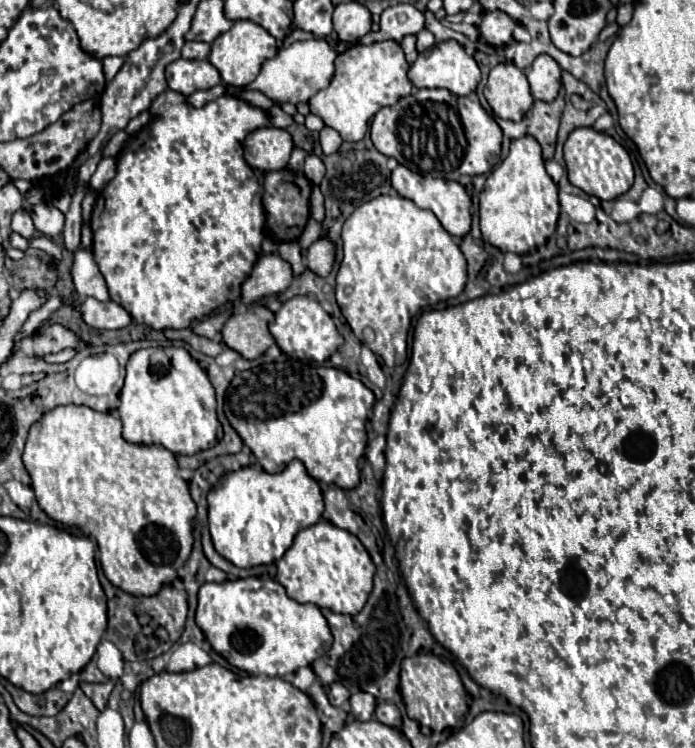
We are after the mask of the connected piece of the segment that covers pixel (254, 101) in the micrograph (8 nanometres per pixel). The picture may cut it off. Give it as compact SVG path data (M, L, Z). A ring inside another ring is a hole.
M243 91L239 97L251 105L264 110L268 110L274 104L272 100L268 99L268 97L260 93L260 91Z

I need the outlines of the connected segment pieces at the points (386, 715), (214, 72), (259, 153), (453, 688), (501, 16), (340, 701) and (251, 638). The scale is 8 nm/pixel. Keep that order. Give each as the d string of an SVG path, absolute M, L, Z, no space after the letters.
M378 701L376 705L376 711L374 711L376 719L384 725L390 725L394 729L402 729L402 717L400 717L400 711L394 703L390 701Z
M182 57L166 67L166 79L168 87L182 95L192 95L194 91L210 89L222 81L218 69L210 61Z
M262 127L252 131L244 141L244 159L250 167L260 171L284 169L294 149L292 137L286 129Z
M418 653L402 661L400 671L400 693L408 711L408 717L418 721L420 727L432 731L460 727L462 718L468 711L468 693L454 665L444 663L440 657L430 653Z
M486 11L482 13L482 23L480 23L480 35L494 47L502 47L510 43L512 31L516 23L510 19L504 11Z
M332 683L328 687L328 699L330 699L332 705L340 707L340 705L344 705L348 701L348 697L350 697L350 691L342 683Z
M246 577L224 583L204 583L198 591L196 625L212 649L230 665L258 675L284 677L322 657L332 645L332 633L316 605L302 605L286 595L286 589L266 577Z

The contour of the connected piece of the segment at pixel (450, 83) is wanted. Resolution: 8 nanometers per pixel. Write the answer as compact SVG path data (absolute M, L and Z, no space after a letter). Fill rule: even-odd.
M440 41L434 47L430 47L424 53L418 53L418 59L414 61L414 65L408 71L408 79L420 89L420 87L444 87L454 95L470 95L476 91L476 85L480 81L480 69L474 61L474 57L470 57L464 47L456 41Z

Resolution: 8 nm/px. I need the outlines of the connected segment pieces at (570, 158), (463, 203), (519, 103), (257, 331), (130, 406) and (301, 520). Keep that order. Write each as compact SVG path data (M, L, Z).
M578 127L578 131L570 133L564 143L564 161L570 183L598 199L616 199L626 193L634 181L634 167L628 151L610 135L600 133L592 127Z
M398 165L394 171L392 171L392 187L406 199L414 201L418 207L422 209L430 209L438 221L442 223L442 227L450 233L450 235L458 235L458 237L464 237L468 231L470 231L470 223L472 223L472 217L470 217L470 196L467 193L465 187L462 187L458 181L448 181L448 179L436 179L436 177L424 177L424 175L418 175L414 171L410 171L408 167L404 165Z
M498 63L490 71L484 97L496 117L510 121L520 121L534 103L528 79L514 63Z
M252 305L246 313L232 315L222 329L224 343L244 359L260 357L274 345L274 337L268 331L272 319L274 313L264 305Z
M164 347L168 365L158 369L158 349L136 351L126 365L126 381L120 391L118 415L128 443L158 443L178 455L194 455L214 447L222 437L216 415L214 387L206 371L182 347Z
M294 459L280 473L266 473L256 465L230 471L208 493L208 523L214 549L236 567L268 565L290 549L296 533L322 517L324 501L318 481L312 479L302 461Z

